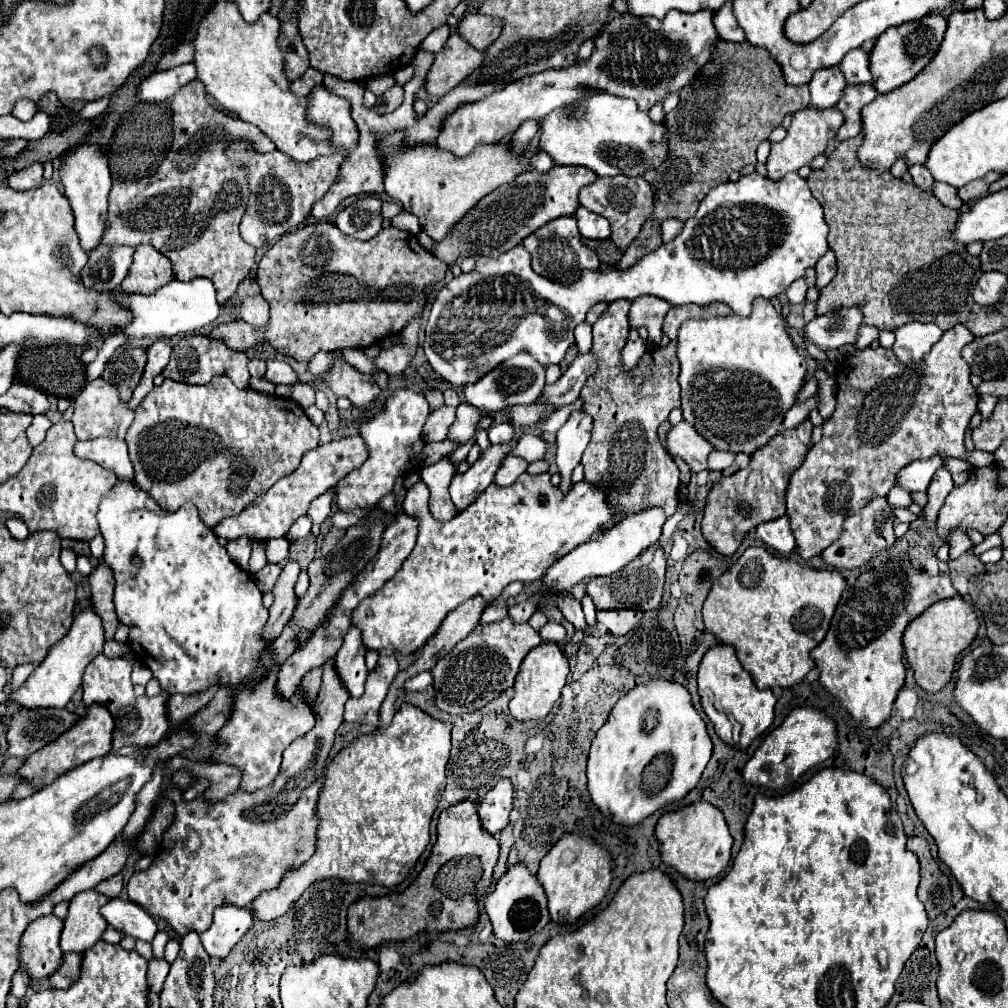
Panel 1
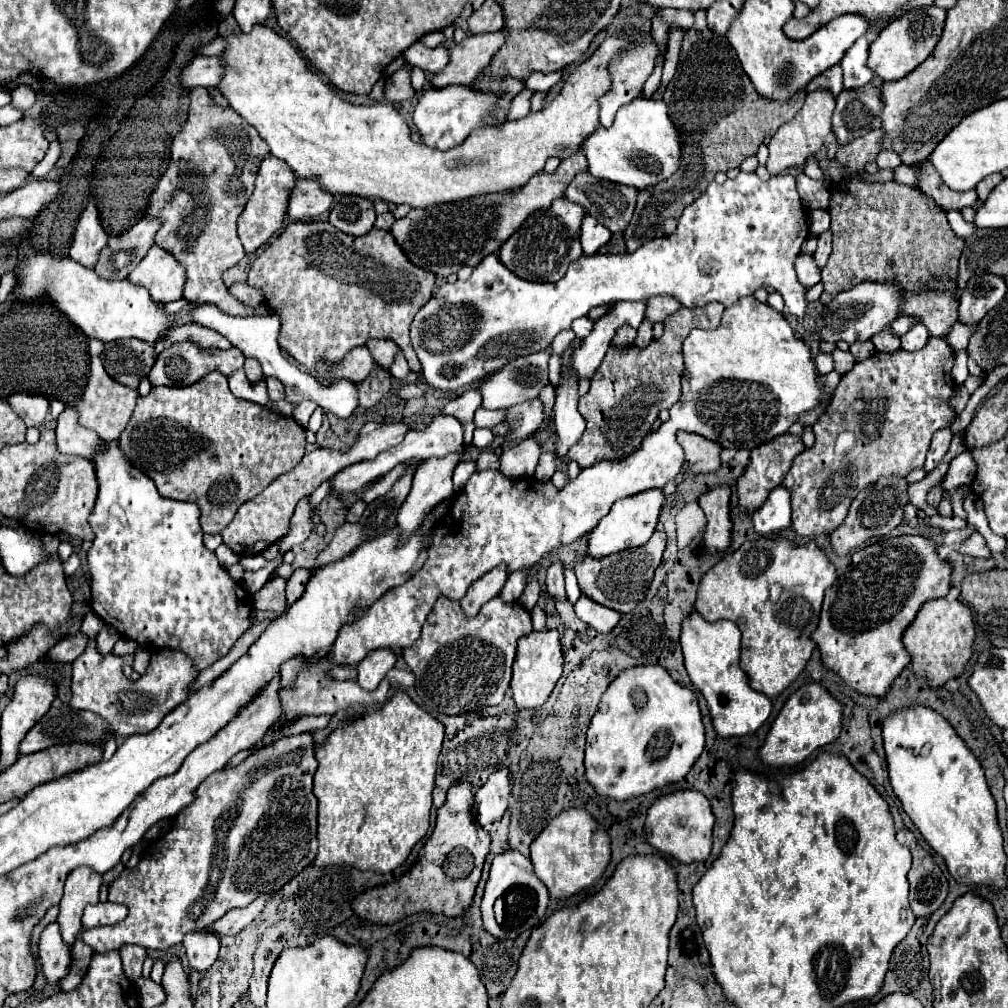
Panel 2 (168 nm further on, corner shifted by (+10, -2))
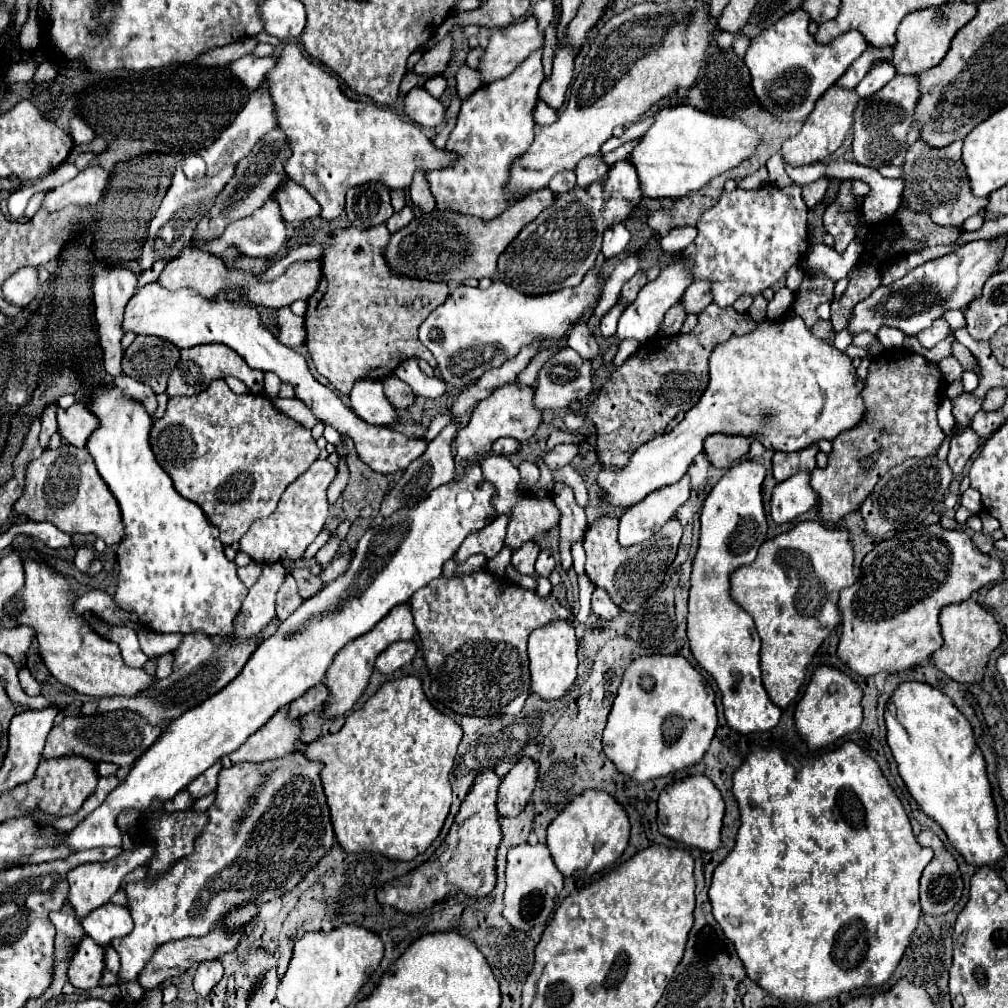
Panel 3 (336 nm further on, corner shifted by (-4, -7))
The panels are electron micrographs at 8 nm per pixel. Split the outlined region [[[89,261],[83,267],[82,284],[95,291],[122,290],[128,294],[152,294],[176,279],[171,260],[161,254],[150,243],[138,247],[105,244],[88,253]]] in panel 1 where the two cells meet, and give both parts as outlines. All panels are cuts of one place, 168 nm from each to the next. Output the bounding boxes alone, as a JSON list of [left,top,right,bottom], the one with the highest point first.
[[119,243,176,294],[82,244,133,291]]

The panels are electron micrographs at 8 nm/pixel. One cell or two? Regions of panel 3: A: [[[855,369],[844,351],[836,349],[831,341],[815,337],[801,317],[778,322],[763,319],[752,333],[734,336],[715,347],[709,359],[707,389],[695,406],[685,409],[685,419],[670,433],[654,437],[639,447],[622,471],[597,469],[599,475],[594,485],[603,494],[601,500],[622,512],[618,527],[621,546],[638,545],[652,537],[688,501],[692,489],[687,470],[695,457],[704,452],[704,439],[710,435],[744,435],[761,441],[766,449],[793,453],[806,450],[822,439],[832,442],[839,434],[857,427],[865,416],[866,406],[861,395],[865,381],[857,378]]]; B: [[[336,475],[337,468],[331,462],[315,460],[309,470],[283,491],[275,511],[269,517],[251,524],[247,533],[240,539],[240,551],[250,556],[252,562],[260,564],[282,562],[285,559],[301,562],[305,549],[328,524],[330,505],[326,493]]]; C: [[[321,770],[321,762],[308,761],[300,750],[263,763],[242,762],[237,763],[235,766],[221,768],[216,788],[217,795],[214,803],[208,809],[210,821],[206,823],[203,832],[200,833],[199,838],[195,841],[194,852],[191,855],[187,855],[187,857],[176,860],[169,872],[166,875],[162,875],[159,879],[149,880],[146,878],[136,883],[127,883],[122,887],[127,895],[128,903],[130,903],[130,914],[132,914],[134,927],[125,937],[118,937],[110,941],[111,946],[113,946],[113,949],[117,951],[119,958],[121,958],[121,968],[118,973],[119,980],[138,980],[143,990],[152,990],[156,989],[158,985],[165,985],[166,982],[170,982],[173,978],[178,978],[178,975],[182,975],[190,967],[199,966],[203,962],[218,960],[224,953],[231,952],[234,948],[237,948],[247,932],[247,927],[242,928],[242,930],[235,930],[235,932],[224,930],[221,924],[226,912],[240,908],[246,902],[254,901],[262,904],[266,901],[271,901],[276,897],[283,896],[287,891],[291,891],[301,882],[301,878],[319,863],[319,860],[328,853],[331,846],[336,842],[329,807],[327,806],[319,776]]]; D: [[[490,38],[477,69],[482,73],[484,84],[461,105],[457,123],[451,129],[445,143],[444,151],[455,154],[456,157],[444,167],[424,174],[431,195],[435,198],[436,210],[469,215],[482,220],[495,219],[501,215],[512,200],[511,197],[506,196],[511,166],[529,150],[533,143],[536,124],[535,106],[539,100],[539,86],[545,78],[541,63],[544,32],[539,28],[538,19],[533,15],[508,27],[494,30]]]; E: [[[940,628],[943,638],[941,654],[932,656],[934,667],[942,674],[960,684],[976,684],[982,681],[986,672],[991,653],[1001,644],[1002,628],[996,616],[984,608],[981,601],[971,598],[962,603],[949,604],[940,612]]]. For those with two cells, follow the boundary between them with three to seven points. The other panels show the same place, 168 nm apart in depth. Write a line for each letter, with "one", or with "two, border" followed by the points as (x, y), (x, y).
A: two, border (686, 473), (673, 484), (667, 484), (652, 491), (622, 512)
B: one
C: two, border (220, 925), (218, 924), (202, 936), (178, 938), (163, 942), (139, 971), (138, 979)
D: two, border (541, 49), (535, 50), (505, 76), (484, 83)
E: one

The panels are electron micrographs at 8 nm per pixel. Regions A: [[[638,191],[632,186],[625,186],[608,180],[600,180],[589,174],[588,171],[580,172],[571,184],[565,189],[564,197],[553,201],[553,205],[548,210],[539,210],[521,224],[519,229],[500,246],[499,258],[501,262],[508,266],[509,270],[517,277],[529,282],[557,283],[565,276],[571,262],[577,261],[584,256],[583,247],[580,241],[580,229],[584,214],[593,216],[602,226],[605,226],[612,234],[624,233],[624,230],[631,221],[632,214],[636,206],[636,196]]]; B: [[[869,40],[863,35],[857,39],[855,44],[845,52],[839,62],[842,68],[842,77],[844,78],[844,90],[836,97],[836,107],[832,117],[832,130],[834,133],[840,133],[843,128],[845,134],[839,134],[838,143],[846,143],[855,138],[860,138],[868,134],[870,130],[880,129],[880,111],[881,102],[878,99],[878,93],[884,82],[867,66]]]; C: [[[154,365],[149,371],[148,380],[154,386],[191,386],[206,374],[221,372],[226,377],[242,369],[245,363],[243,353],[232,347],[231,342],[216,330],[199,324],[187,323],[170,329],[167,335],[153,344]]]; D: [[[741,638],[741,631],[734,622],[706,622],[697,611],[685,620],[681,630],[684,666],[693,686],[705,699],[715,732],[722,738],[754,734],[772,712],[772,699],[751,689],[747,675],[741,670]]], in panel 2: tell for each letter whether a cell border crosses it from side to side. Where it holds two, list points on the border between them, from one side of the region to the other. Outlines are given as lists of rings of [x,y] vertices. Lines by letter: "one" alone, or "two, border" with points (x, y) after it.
A: two, border (564, 197), (577, 203), (586, 213)
B: two, border (874, 76), (867, 83), (859, 87), (844, 89)
C: two, border (231, 347), (226, 349), (203, 347), (199, 344), (182, 341), (170, 345), (155, 359)
D: one

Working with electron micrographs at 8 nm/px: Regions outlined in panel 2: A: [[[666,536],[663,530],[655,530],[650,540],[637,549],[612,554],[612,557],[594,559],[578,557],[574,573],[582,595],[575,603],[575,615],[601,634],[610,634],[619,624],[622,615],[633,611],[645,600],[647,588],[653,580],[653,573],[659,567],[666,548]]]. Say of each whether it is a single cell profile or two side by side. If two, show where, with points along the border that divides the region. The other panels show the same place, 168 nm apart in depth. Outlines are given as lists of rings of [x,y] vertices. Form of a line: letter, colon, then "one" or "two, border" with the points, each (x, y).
A: two, border (582, 595), (610, 609), (616, 610), (621, 615)

